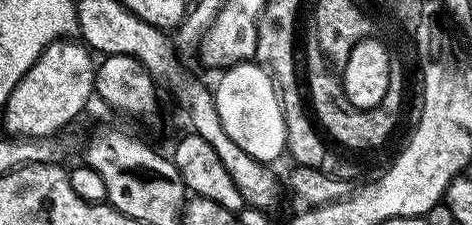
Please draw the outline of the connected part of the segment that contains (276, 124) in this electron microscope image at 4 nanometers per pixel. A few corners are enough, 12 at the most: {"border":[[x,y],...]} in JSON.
{"border":[[257,63],[215,84],[223,131],[257,157],[261,133],[284,134],[277,86]]}

